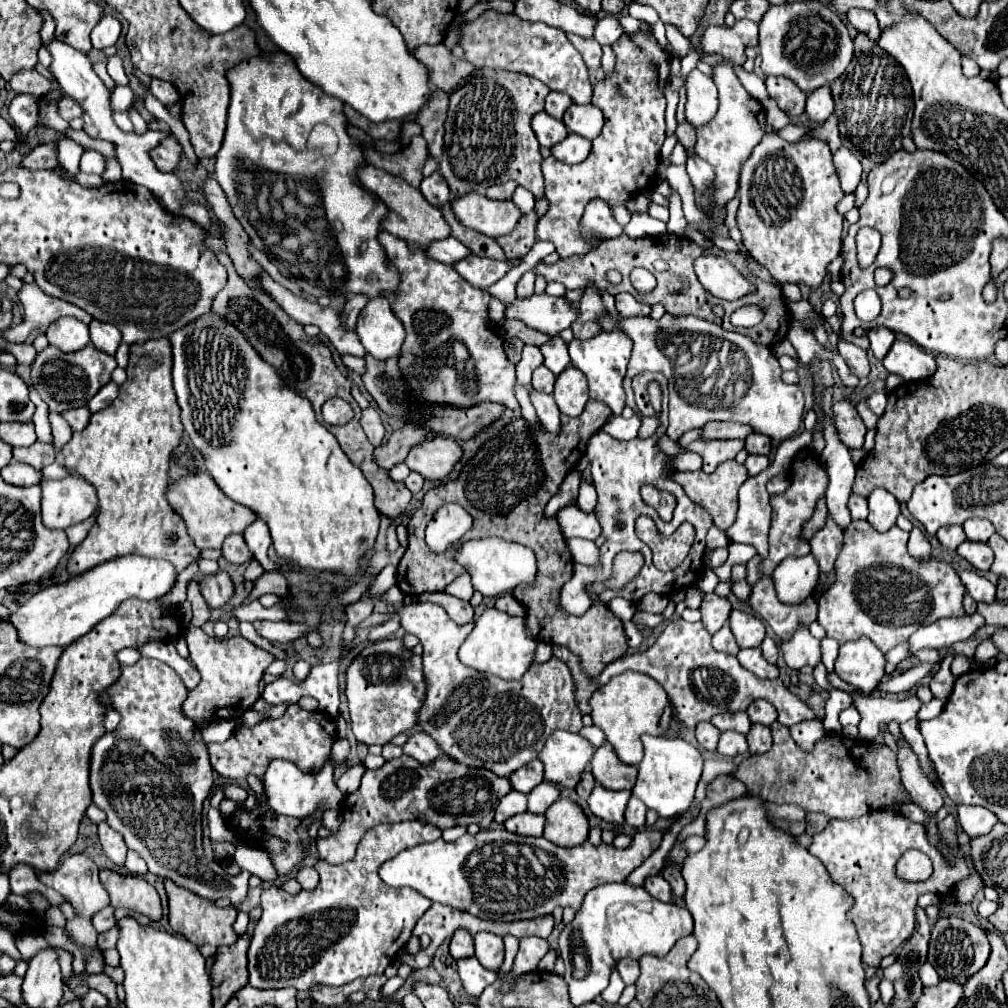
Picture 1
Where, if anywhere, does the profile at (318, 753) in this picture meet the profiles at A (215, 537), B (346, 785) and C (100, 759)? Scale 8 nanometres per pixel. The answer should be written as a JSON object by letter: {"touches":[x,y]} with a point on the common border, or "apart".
{"A":"apart","B":"apart","C":{"touches":[209,760]}}

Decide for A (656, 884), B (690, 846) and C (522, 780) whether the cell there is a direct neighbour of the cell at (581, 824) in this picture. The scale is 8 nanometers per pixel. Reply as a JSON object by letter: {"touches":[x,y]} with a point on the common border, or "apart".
{"A":"apart","B":"apart","C":"apart"}

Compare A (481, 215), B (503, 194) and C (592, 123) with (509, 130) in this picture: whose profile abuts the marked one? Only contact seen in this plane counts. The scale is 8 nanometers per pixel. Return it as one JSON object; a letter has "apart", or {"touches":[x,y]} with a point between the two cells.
{"A":{"touches":[472,191]},"B":{"touches":[502,182]},"C":"apart"}

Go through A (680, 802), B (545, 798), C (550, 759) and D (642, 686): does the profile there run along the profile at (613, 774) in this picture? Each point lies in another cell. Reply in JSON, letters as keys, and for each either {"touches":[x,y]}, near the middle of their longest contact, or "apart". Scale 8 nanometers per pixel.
{"A":{"touches":[635,778]},"B":"apart","C":{"touches":[592,757]},"D":{"touches":[618,755]}}

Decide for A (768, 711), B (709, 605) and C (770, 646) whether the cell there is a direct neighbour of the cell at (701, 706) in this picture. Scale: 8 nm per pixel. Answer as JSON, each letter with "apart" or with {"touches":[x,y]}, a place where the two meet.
{"A":{"touches":[768,702]},"B":{"touches":[705,628]},"C":"apart"}

